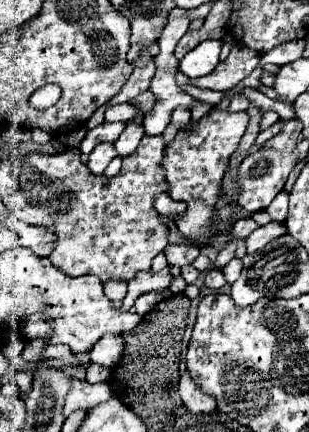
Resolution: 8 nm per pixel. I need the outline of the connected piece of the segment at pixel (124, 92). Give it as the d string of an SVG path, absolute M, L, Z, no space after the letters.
M151 58L145 66L137 66L131 74L131 78L127 80L127 84L121 88L121 92L117 96L111 98L111 104L121 104L121 102L129 102L131 98L139 96L141 92L145 92L149 88L151 78L155 76L155 58Z

